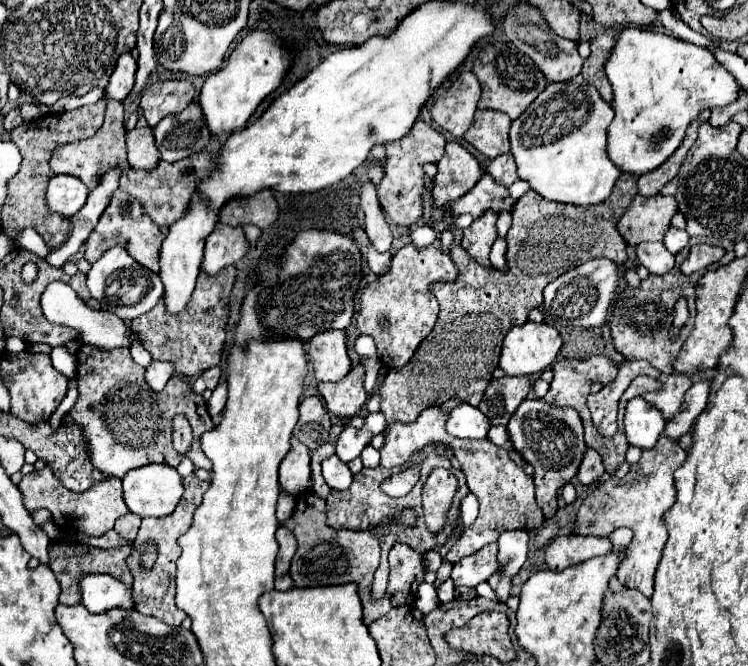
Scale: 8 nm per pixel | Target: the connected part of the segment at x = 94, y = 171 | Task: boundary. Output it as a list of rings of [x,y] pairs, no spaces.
[[[106,93],[102,95],[102,101],[106,101],[106,119],[104,125],[100,127],[100,131],[96,131],[96,135],[82,139],[82,141],[72,141],[72,143],[64,143],[60,147],[56,147],[52,151],[52,159],[50,159],[50,167],[54,173],[68,173],[78,177],[80,181],[84,181],[90,189],[94,189],[96,179],[100,175],[104,175],[110,167],[118,165],[122,171],[128,169],[128,161],[126,161],[126,151],[124,151],[124,139],[126,139],[126,131],[124,131],[124,107],[120,101],[112,101],[106,97]]]

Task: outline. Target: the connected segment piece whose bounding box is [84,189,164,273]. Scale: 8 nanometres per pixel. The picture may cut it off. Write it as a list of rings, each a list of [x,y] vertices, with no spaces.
[[[116,189],[106,211],[102,213],[96,229],[92,231],[92,235],[86,241],[86,261],[88,263],[96,263],[110,247],[120,245],[126,247],[128,253],[146,269],[158,273],[158,257],[160,257],[160,245],[164,241],[164,233],[160,227],[156,227],[156,223],[152,223],[152,219],[148,219],[148,215],[144,213],[144,207],[140,207],[138,199],[132,199],[132,195],[128,195],[124,189]]]

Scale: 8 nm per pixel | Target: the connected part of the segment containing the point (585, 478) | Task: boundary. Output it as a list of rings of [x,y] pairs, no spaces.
[[[586,449],[584,459],[580,463],[580,469],[578,469],[580,483],[590,485],[590,483],[598,481],[602,475],[604,475],[604,465],[602,465],[600,455],[596,451],[592,451],[592,449]]]

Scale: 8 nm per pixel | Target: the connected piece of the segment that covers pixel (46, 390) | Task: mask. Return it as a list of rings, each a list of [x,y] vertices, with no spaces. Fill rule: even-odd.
[[[32,351],[10,353],[6,355],[6,365],[2,373],[8,373],[14,377],[14,383],[8,389],[12,397],[10,413],[28,423],[40,423],[40,419],[50,419],[50,415],[56,411],[56,407],[60,405],[68,389],[68,379],[52,367],[50,355],[42,355],[42,353],[32,353]]]

